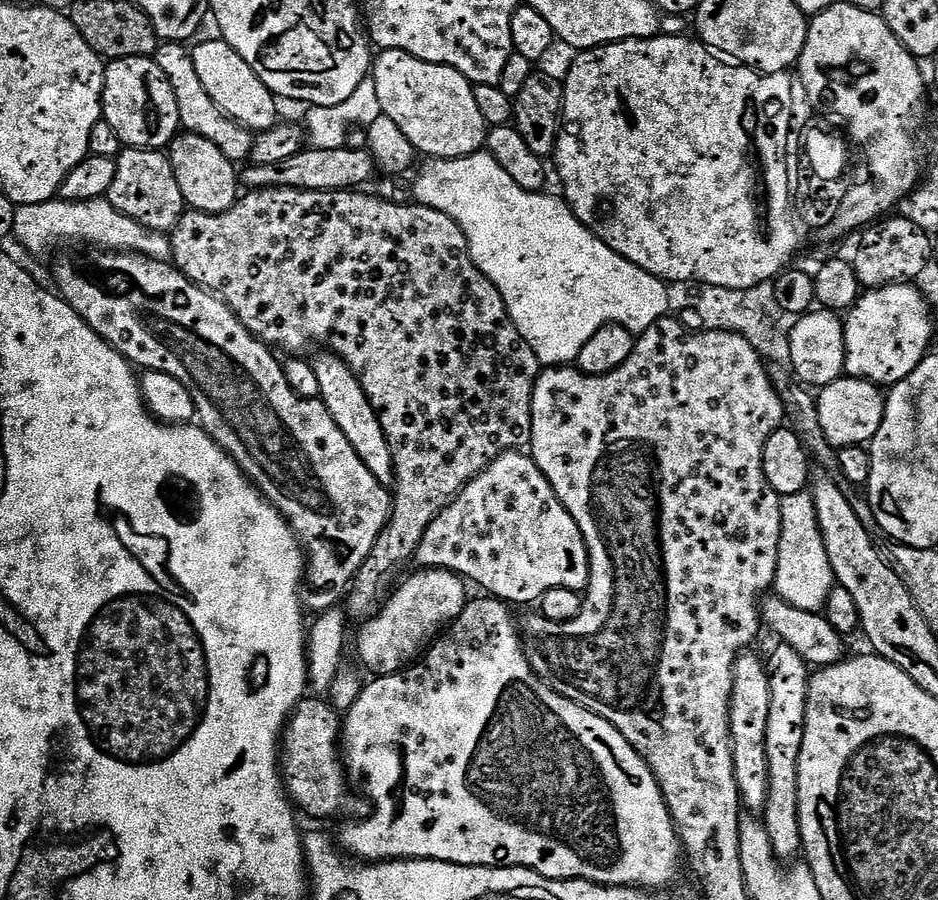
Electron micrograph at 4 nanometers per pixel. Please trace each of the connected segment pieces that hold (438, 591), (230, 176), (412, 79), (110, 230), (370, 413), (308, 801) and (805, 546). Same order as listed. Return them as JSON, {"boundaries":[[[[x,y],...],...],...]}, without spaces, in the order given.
{"boundaries":[[[[422,568],[407,576],[393,589],[378,615],[359,628],[358,654],[376,676],[399,673],[424,646],[460,616],[468,603],[464,578],[444,568]]],[[[184,132],[172,141],[166,155],[172,163],[174,178],[178,178],[178,190],[182,190],[184,203],[189,209],[198,212],[224,212],[236,203],[237,165],[228,160],[226,154],[222,154],[222,150],[214,146],[214,142],[193,132]]],[[[385,48],[375,57],[370,75],[378,88],[383,115],[398,122],[417,153],[424,155],[425,152],[428,158],[452,160],[455,156],[469,156],[485,147],[486,121],[482,110],[478,108],[473,81],[463,76],[458,69],[448,64],[423,60],[401,48]]],[[[53,198],[41,204],[21,204],[14,214],[14,240],[28,252],[40,252],[44,244],[55,240],[85,240],[88,244],[100,244],[101,249],[139,254],[150,260],[172,260],[172,242],[163,232],[144,228],[134,218],[122,214],[106,199],[62,200]]],[[[320,350],[316,357],[311,357],[310,363],[318,378],[318,399],[326,406],[326,410],[330,410],[338,430],[346,434],[350,446],[354,446],[358,458],[362,458],[366,470],[370,470],[370,474],[374,474],[380,484],[391,485],[394,480],[392,451],[384,437],[380,415],[374,410],[360,379],[350,370],[348,363],[332,350]]],[[[308,696],[294,707],[288,723],[282,733],[282,741],[280,744],[280,753],[278,756],[278,767],[282,773],[282,783],[287,799],[301,813],[305,812],[308,816],[316,815],[320,808],[326,808],[326,812],[330,816],[336,815],[338,812],[344,814],[352,814],[353,819],[363,820],[371,815],[371,804],[365,797],[350,797],[350,781],[346,775],[344,761],[342,759],[342,720],[337,716],[335,710],[328,704],[320,701],[316,696]]],[[[811,491],[790,494],[780,501],[782,530],[780,531],[780,557],[776,563],[775,591],[779,592],[833,592],[837,583],[832,563],[826,554],[824,533],[816,517],[816,504]]]]}

